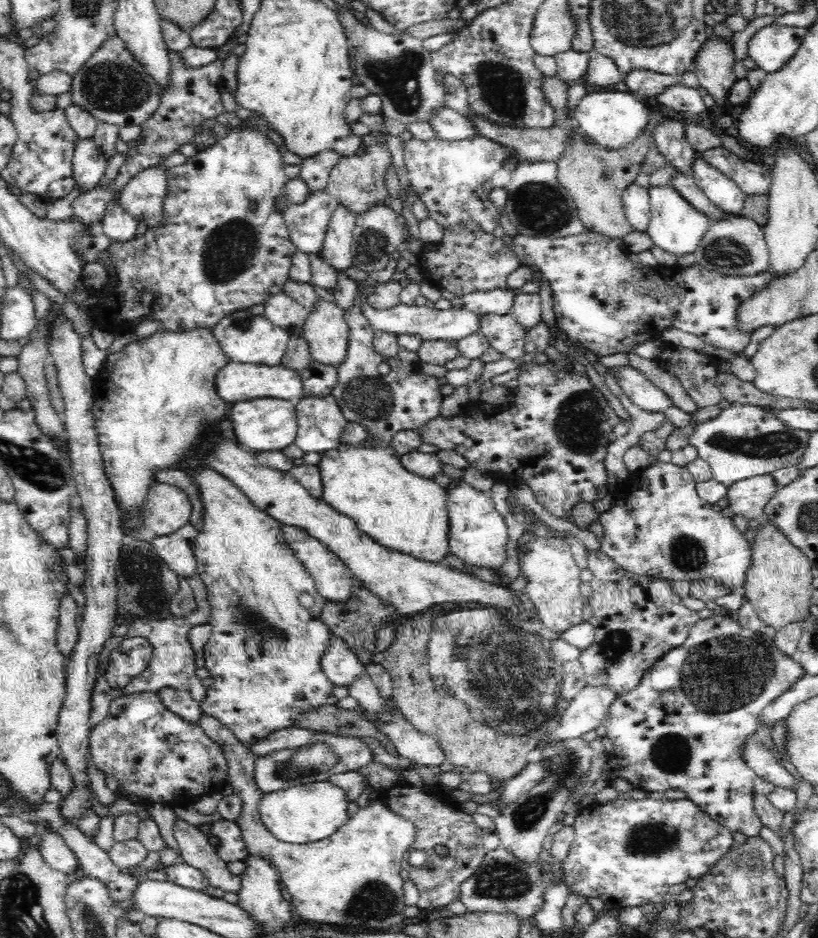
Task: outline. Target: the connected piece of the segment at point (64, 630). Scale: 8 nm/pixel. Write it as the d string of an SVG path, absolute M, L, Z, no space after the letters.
M66 592L58 604L59 626L57 630L58 650L66 657L72 654L78 638L80 638L80 628L78 628L78 606L72 597Z

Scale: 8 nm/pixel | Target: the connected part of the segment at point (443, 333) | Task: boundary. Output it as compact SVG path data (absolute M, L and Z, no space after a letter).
M365 297L361 302L361 311L375 331L393 332L396 336L400 334L418 336L422 341L460 341L479 332L480 315L475 312L462 310L461 308L436 310L436 308L427 307L426 305L397 304L386 310L378 310L372 307Z

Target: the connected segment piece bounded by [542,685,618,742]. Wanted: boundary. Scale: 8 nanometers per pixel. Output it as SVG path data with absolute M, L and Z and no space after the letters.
M584 686L566 707L557 728L544 738L545 742L558 742L566 738L580 738L602 724L607 708L618 697L607 686Z

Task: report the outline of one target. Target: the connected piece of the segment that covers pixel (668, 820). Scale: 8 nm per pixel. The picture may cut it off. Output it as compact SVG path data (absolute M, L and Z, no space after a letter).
M645 797L642 800L616 798L605 803L592 803L583 806L573 825L575 840L568 857L560 864L565 872L565 882L570 891L578 896L600 898L607 908L618 910L624 907L635 912L647 904L662 902L671 886L686 883L690 879L700 879L706 872L723 861L732 851L732 832L714 821L691 800L671 800L663 797L655 800Z

